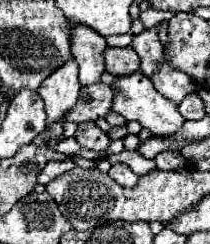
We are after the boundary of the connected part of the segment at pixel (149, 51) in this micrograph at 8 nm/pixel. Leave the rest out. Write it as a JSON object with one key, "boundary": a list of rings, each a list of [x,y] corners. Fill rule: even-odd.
{"boundary":[[[149,28],[141,34],[137,34],[133,38],[131,46],[141,58],[139,70],[145,76],[151,76],[157,70],[157,66],[161,64],[161,44],[159,44],[159,38],[157,38],[157,28]]]}

